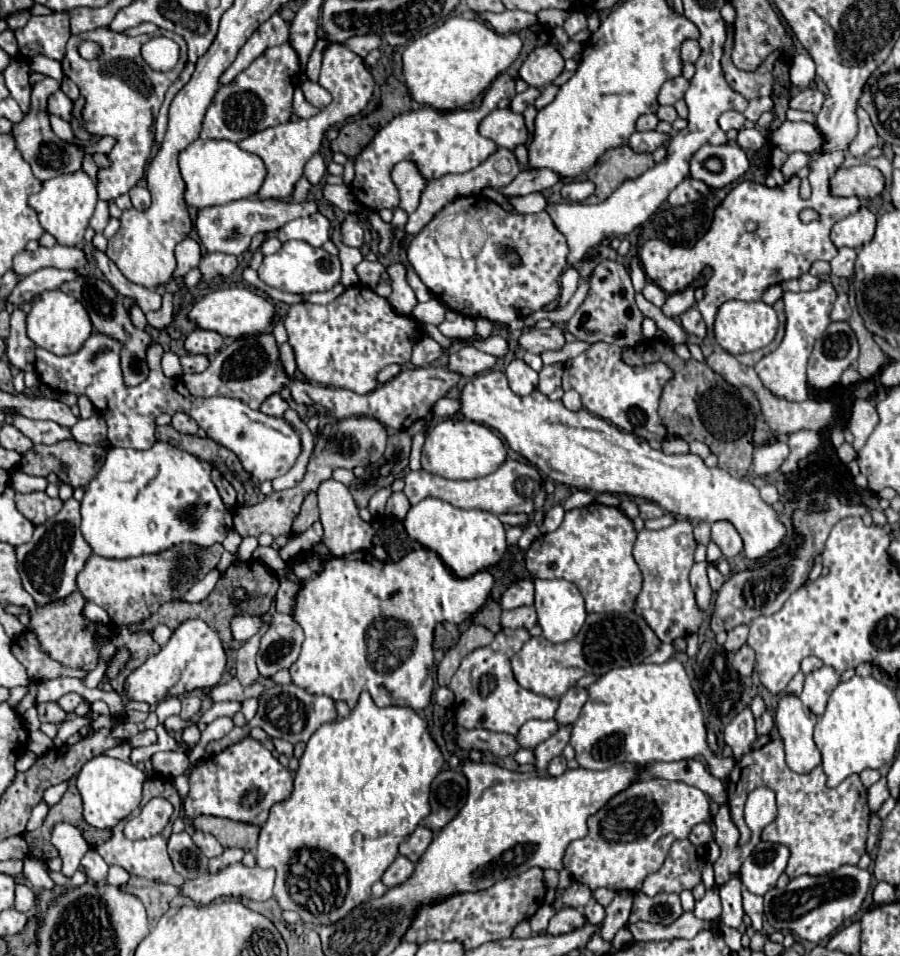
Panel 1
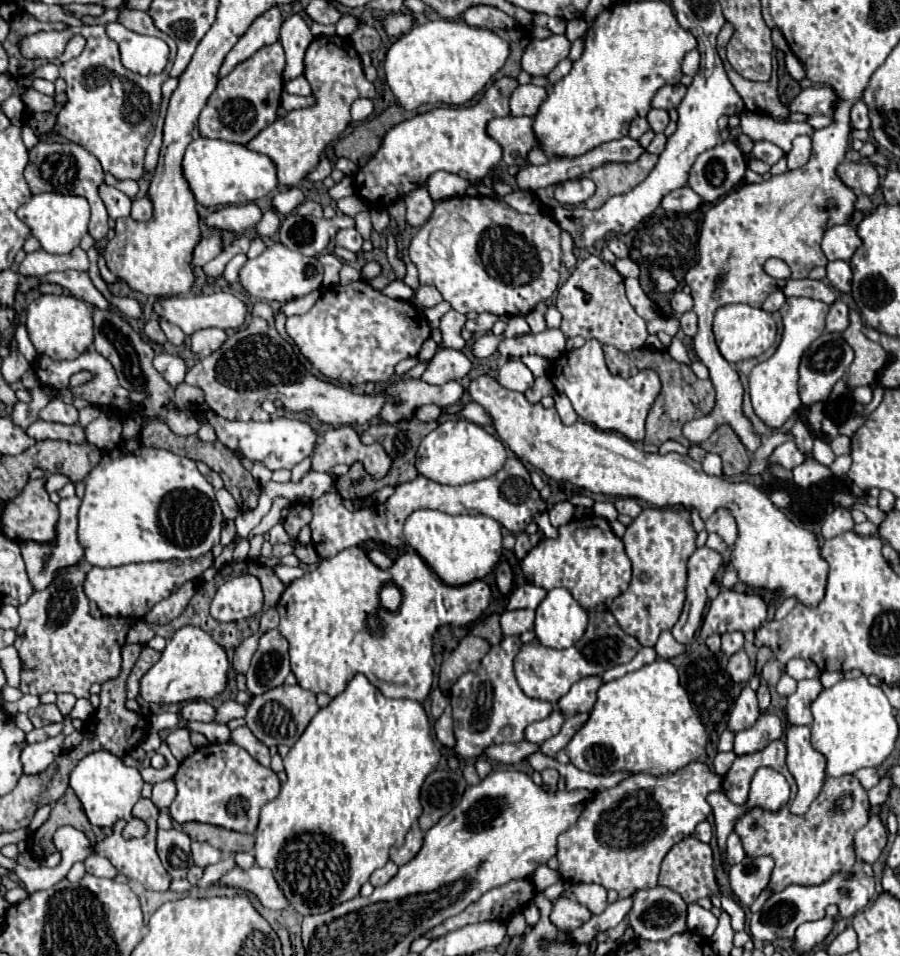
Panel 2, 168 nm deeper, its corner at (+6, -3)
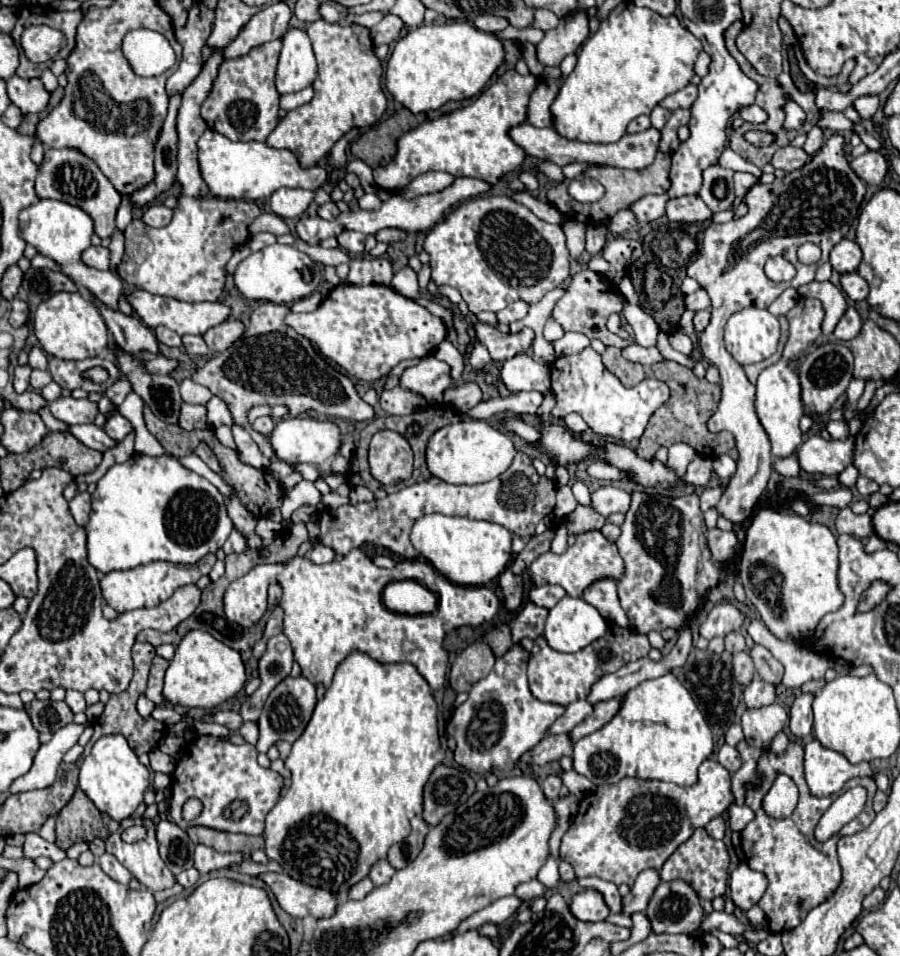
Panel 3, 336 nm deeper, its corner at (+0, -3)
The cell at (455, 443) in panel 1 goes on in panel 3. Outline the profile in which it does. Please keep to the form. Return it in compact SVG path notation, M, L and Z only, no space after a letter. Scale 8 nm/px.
M465 419L453 425L447 425L429 439L427 445L427 467L429 471L443 479L445 483L453 485L475 485L475 483L485 483L501 473L511 465L515 457L515 447L513 441L487 425L485 421L475 421L475 419Z

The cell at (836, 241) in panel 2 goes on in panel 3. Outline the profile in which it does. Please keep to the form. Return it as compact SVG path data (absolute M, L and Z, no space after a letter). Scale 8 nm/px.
M843 237L831 249L831 265L837 273L853 273L861 263L861 249L855 241Z

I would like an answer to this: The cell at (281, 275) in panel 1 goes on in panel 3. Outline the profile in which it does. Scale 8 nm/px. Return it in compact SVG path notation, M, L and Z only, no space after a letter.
M269 245L257 253L251 253L245 261L239 263L235 271L235 285L247 297L255 301L271 303L293 303L311 295L321 283L321 265L309 255L301 253L295 245Z

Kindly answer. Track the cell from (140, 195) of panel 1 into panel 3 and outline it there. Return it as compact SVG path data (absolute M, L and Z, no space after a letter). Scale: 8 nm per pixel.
M153 203L143 211L141 221L145 225L149 225L149 227L163 227L163 225L167 225L171 221L171 217L173 217L173 211L169 207Z

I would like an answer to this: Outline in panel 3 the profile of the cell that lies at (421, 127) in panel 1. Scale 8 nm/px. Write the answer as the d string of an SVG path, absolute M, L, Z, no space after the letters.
M515 69L505 71L471 105L425 121L403 133L397 141L397 153L391 163L373 169L375 187L399 193L411 179L427 171L447 171L455 177L475 177L491 185L497 183L507 171L513 171L525 159L523 149L511 141L507 131L525 121L529 93L535 89L537 81L537 77L523 77Z

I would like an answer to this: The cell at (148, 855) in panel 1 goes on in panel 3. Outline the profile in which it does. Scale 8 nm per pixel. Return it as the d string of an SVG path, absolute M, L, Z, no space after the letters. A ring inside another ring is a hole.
M126 818L120 827L105 841L105 849L107 853L115 855L119 859L119 863L129 869L129 873L141 883L145 885L149 891L157 893L157 891L165 891L169 887L173 887L175 877L173 873L167 869L167 865L163 863L159 849L157 849L157 839L155 839L155 823L151 819L142 818L132 819ZM132 825L145 825L147 827L147 839L139 841L139 843L123 843L121 841L121 833L127 827Z

